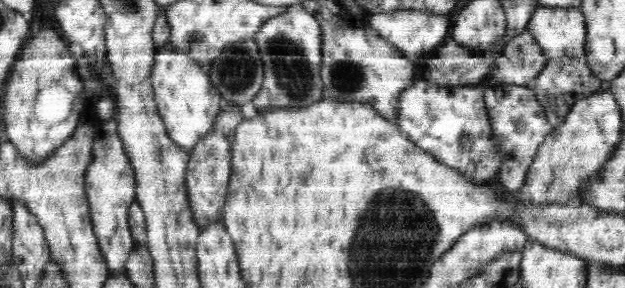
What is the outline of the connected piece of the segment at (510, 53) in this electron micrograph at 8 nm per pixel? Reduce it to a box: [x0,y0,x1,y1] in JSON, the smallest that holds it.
[490,29,547,86]

